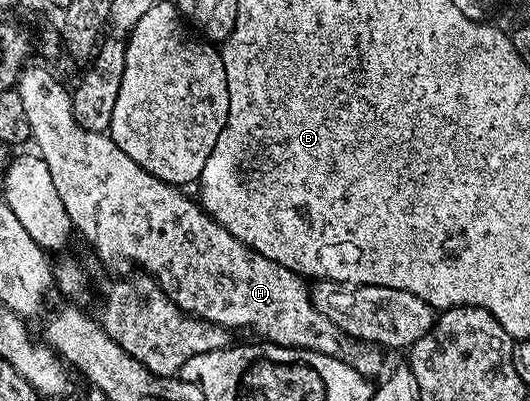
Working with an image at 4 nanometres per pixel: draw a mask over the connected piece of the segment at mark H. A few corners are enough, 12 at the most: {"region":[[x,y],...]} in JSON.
{"region":[[17,90],[72,228],[184,313],[375,377],[304,276],[82,127],[71,91]]}

